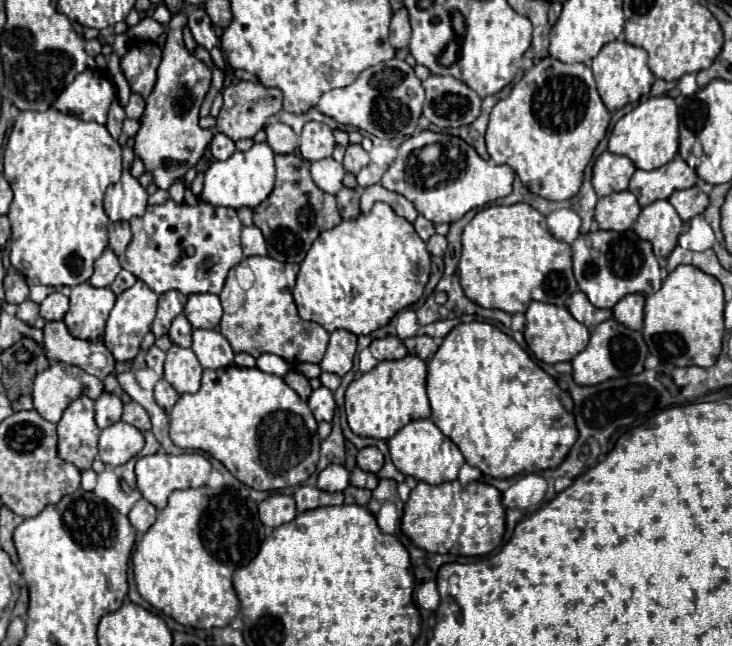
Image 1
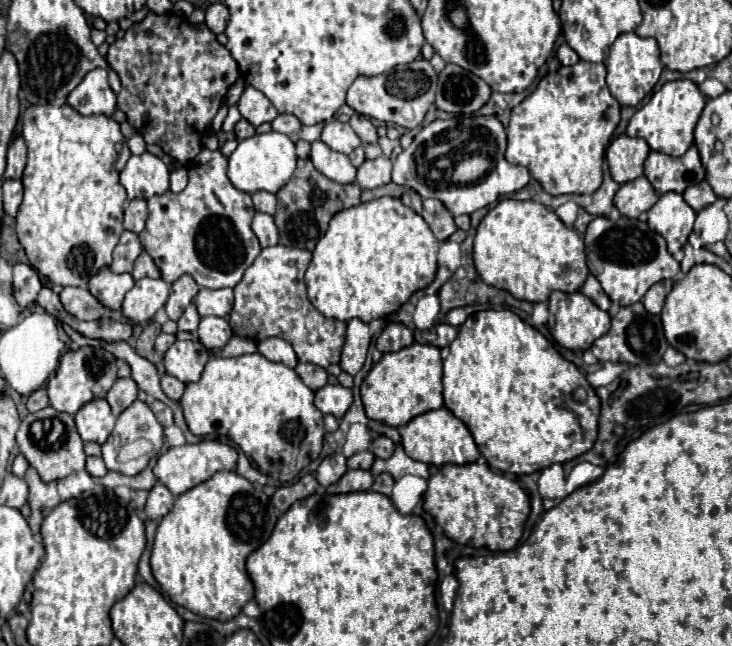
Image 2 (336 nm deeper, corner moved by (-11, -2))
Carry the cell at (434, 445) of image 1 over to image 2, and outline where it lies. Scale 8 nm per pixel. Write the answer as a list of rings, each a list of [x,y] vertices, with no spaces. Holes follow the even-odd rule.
[[[446,407],[414,417],[408,425],[402,427],[400,435],[402,435],[402,447],[404,447],[406,455],[414,461],[422,461],[428,465],[438,465],[438,467],[448,465],[448,463],[466,465],[466,463],[478,461],[478,457],[480,457],[478,447],[472,439],[472,433],[468,431],[468,427],[460,419],[456,419],[452,415],[452,411],[448,411]]]

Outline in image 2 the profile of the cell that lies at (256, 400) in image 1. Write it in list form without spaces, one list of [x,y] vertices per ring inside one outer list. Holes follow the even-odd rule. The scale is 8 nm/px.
[[[260,353],[212,357],[200,381],[188,383],[180,399],[188,429],[196,437],[218,435],[238,445],[260,473],[286,483],[318,459],[324,443],[324,415],[314,405],[314,393],[294,369],[268,361]]]

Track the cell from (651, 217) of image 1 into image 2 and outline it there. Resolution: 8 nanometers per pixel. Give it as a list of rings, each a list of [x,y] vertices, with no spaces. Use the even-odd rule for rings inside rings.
[[[668,193],[658,199],[658,203],[648,211],[648,225],[652,231],[660,233],[666,243],[668,251],[674,255],[682,249],[692,233],[696,213],[692,207],[682,199],[680,193]]]

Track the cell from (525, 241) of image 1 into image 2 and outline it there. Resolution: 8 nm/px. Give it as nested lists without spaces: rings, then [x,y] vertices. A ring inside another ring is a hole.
[[[502,199],[494,209],[488,211],[488,215],[480,221],[476,237],[474,237],[474,265],[486,285],[504,289],[512,297],[530,301],[530,303],[548,301],[552,291],[574,293],[580,289],[580,279],[584,283],[588,277],[582,237],[576,233],[576,229],[566,227],[552,209],[548,209],[536,201]]]

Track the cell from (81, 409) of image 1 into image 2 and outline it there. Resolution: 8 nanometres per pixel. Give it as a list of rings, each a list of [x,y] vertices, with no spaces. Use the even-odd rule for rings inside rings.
[[[96,399],[92,403],[86,403],[76,415],[76,429],[84,443],[104,443],[108,435],[112,433],[112,427],[116,423],[116,417],[112,415],[106,399]]]

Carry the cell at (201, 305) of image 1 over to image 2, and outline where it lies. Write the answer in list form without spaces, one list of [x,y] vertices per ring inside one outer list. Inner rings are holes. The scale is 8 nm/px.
[[[200,289],[194,303],[202,317],[206,315],[228,317],[232,311],[234,293],[232,289]]]

